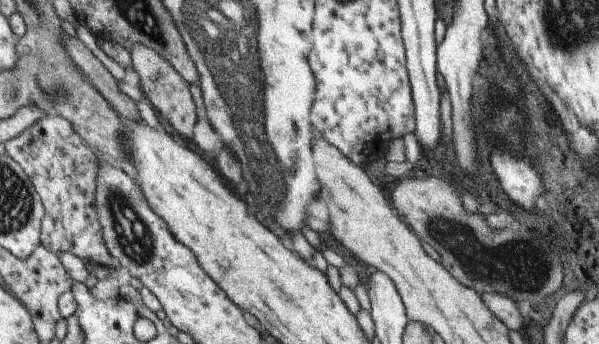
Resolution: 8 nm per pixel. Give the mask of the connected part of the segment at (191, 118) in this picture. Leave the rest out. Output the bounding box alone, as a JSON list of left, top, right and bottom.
[129,43,196,139]

